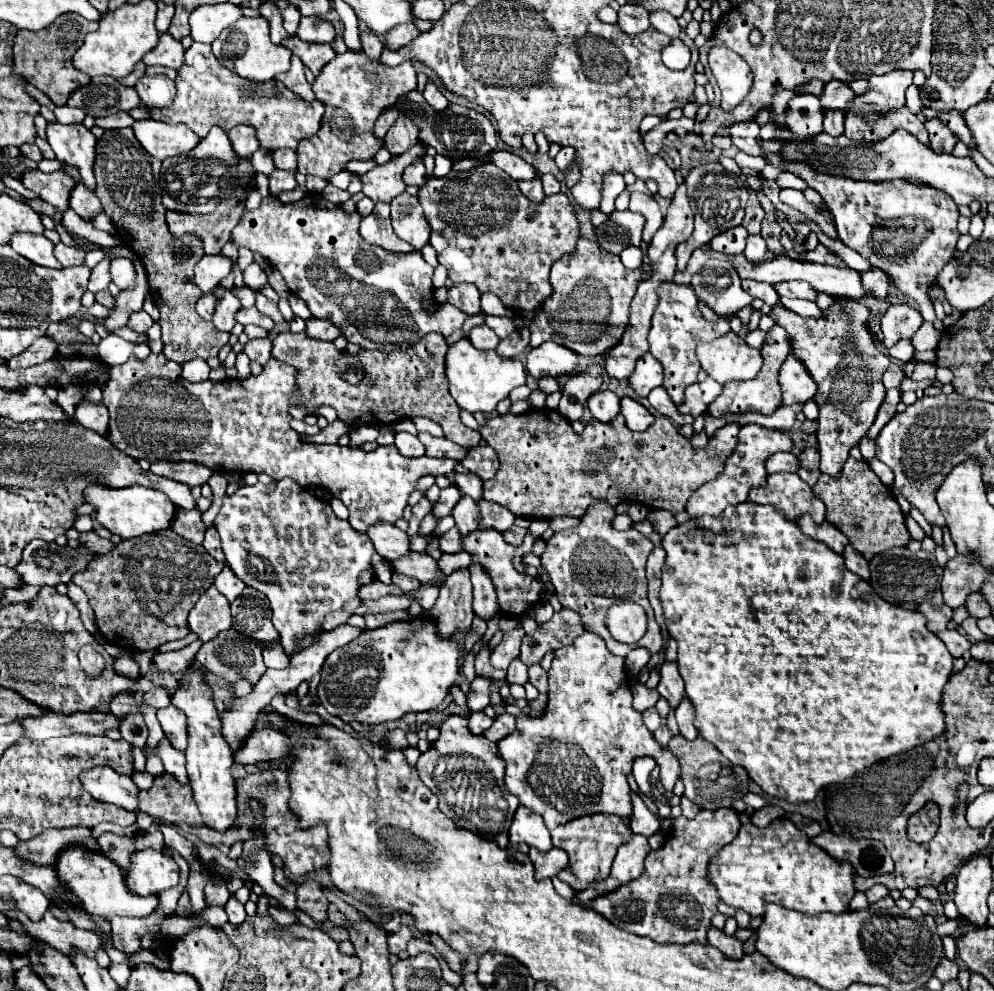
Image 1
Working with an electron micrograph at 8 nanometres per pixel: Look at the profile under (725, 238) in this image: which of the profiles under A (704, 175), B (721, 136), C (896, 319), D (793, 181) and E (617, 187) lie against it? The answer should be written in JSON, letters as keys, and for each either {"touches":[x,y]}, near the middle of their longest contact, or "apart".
{"A":{"touches":[724,231]},"B":"apart","C":"apart","D":"apart","E":"apart"}

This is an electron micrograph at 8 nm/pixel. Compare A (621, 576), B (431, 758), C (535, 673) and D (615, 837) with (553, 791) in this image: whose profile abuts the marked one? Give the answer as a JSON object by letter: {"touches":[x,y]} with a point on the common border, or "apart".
{"A":{"touches":[605,643]},"B":{"touches":[503,775]},"C":{"touches":[547,682]},"D":{"touches":[592,813]}}

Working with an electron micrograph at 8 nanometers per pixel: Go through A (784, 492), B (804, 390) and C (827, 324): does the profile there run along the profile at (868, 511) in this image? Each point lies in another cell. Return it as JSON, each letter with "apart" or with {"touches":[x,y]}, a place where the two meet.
{"A":{"touches":[820,500]},"B":"apart","C":{"touches":[838,471]}}

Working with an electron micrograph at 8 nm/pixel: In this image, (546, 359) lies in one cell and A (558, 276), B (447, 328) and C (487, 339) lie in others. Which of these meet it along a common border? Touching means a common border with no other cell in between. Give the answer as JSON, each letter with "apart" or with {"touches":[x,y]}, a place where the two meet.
{"A":{"touches":[559,343]},"B":"apart","C":"apart"}

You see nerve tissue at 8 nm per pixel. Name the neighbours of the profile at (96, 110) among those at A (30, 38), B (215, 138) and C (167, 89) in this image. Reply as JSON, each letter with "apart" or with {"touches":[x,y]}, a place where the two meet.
{"A":{"touches":[77,88]},"B":"apart","C":{"touches":[137,95]}}

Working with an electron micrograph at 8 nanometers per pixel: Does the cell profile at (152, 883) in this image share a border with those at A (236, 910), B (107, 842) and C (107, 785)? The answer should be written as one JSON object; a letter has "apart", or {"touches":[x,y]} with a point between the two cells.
{"A":"apart","B":{"touches":[131,862]},"C":"apart"}

